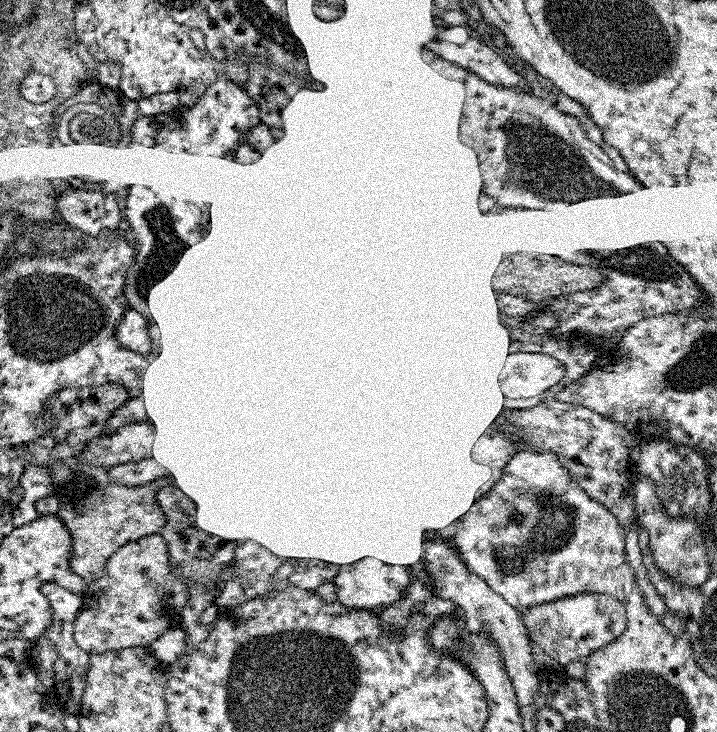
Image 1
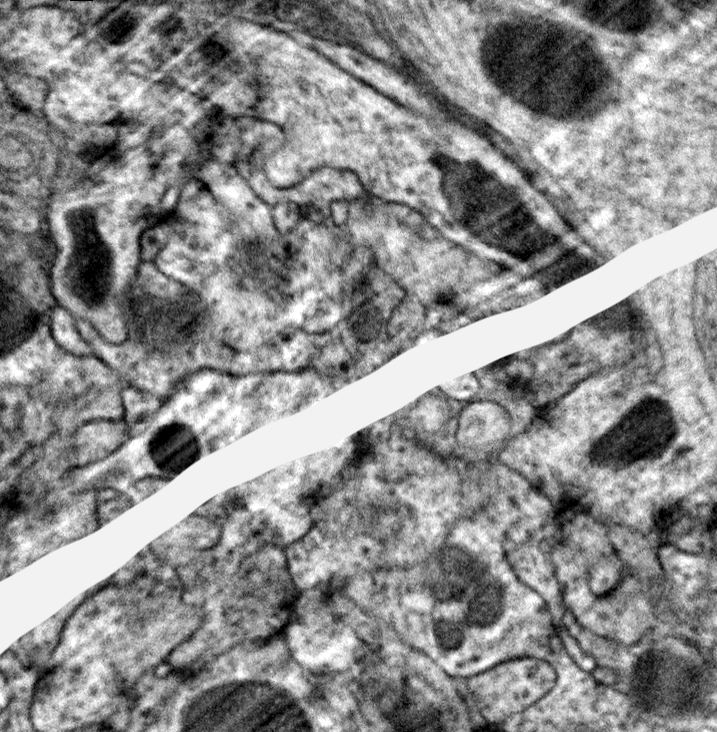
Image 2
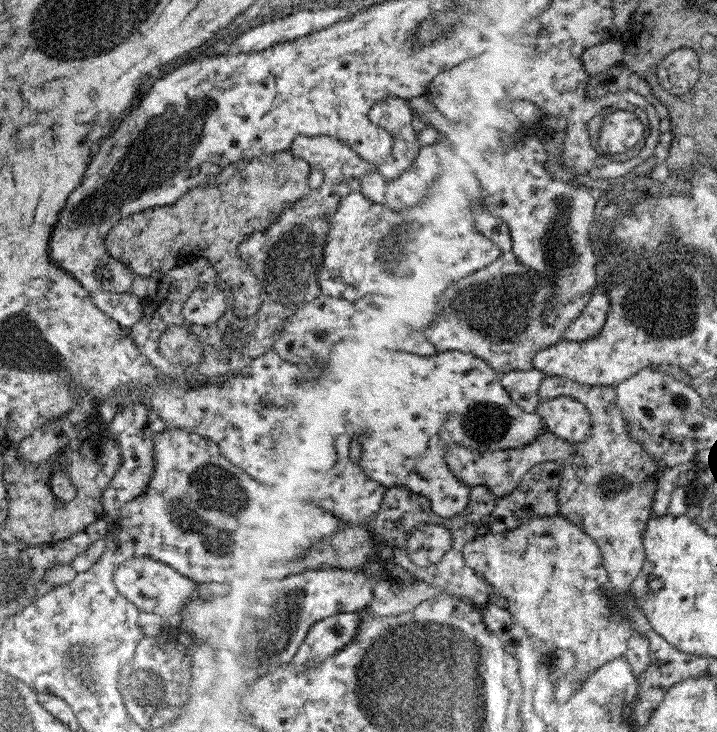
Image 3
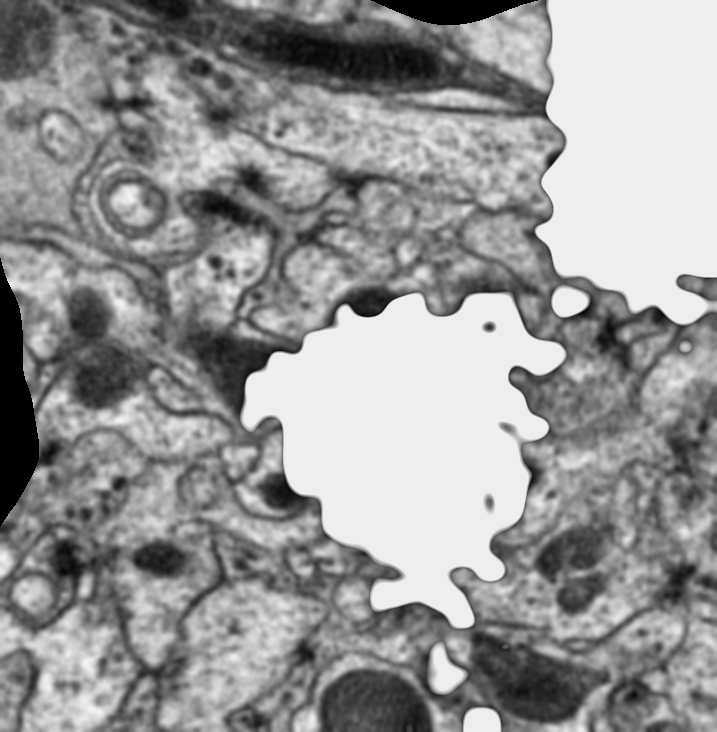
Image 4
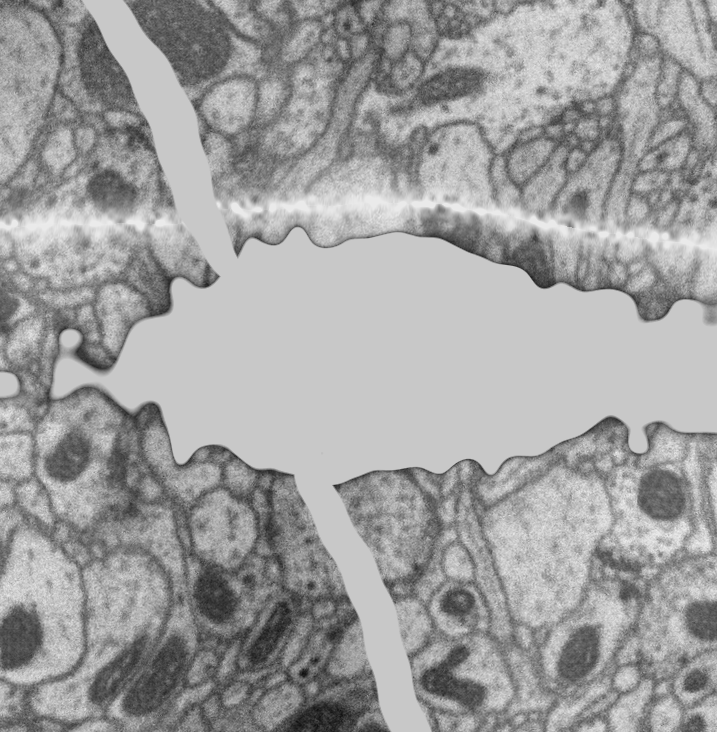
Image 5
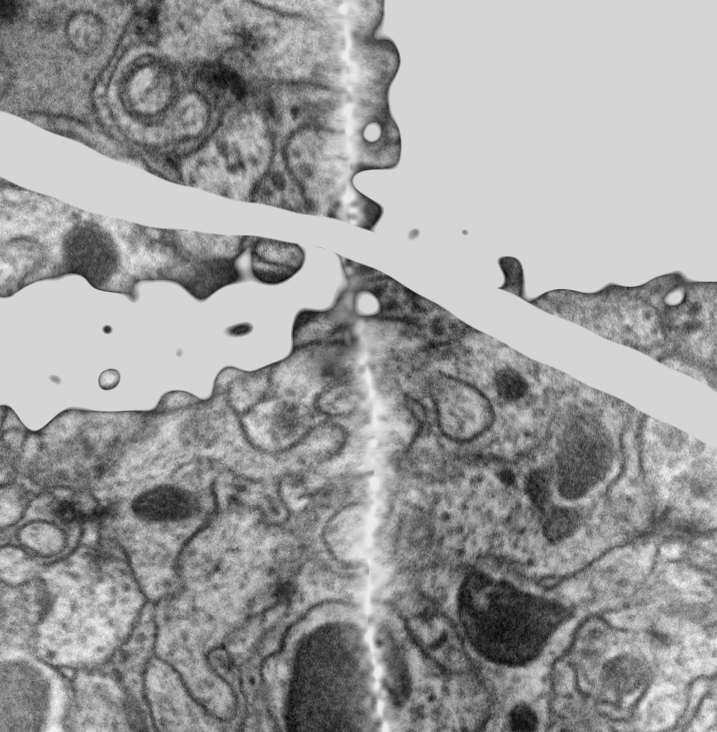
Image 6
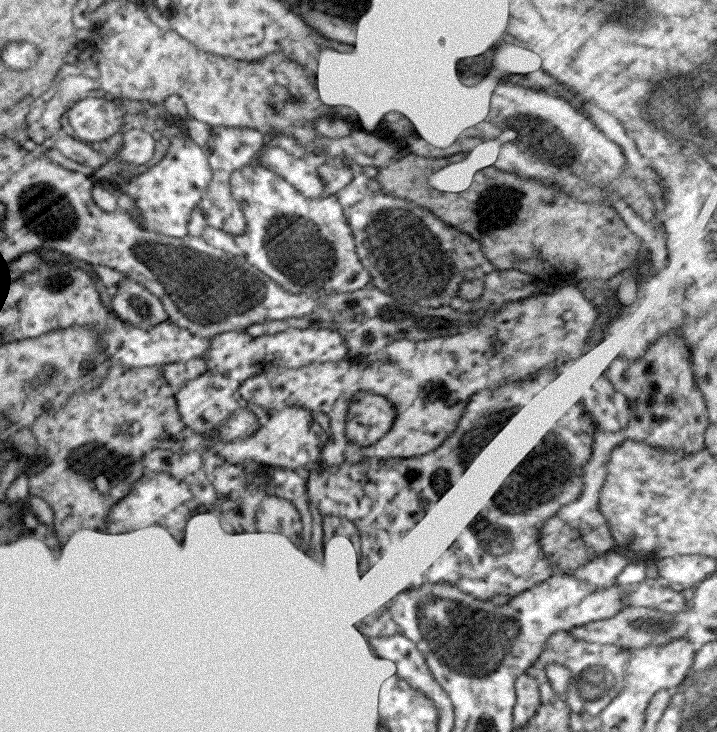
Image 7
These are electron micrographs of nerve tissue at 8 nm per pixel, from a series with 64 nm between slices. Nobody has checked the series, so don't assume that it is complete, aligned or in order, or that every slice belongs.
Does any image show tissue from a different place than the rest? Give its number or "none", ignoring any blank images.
5

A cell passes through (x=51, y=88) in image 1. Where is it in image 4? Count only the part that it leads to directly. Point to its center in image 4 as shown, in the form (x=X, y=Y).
(x=60, y=134)

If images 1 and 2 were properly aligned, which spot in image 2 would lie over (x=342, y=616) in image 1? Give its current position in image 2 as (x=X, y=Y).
(x=294, y=670)

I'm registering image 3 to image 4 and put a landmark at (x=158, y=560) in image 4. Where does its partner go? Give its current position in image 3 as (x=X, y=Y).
(x=613, y=487)

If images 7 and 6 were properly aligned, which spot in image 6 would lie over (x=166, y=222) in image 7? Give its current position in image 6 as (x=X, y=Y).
(x=215, y=246)

